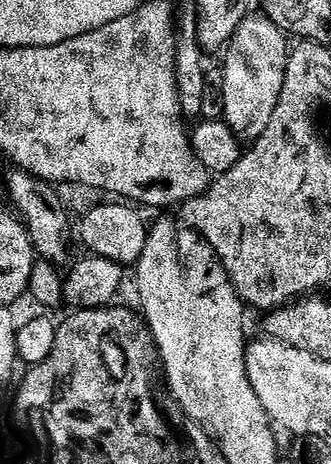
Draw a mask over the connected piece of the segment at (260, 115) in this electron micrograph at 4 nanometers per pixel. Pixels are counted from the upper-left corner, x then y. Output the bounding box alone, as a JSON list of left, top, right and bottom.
[222,19,288,143]

